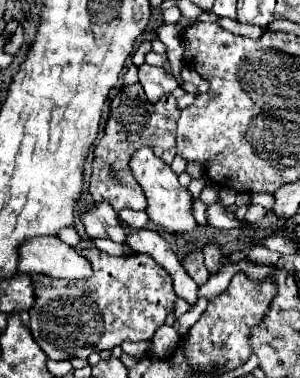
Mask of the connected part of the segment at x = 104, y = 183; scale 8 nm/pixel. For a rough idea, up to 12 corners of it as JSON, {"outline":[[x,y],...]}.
{"outline":[[140,82],[120,88],[94,150],[90,192],[116,212],[146,210],[130,158],[148,146],[176,156],[180,108]]}

